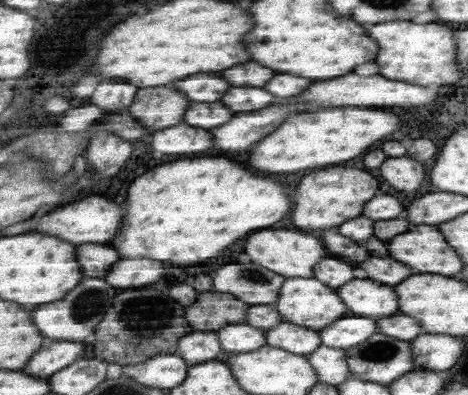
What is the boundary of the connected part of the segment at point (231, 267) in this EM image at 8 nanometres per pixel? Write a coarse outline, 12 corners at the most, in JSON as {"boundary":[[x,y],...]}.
{"boundary":[[251,263],[213,275],[215,290],[250,306],[275,303],[285,277]]}

